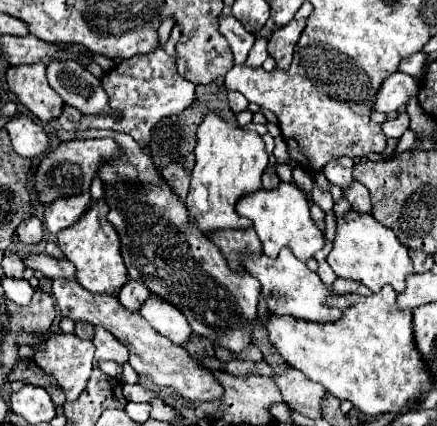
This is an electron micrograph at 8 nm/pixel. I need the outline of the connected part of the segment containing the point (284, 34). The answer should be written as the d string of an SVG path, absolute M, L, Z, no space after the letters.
M292 20L282 30L274 32L268 42L268 54L274 58L278 70L288 70L294 54L296 40L300 38L300 32L304 30L306 20Z

